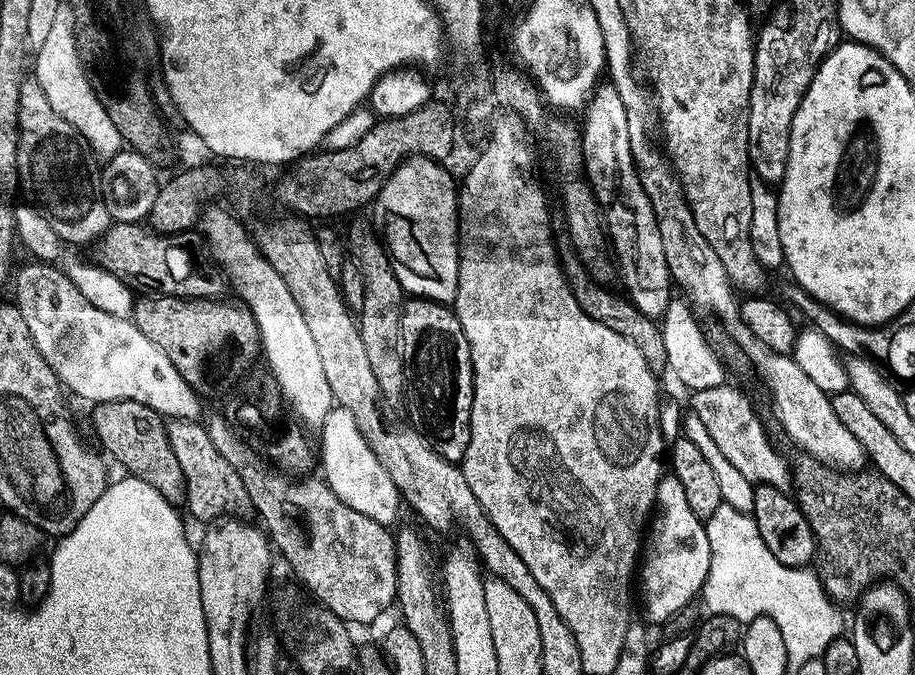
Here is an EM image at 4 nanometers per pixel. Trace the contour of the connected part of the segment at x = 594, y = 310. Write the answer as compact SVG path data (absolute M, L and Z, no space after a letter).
M566 234L559 235L554 243L557 247L558 263L564 271L564 276L571 286L575 301L578 302L578 306L581 306L582 312L590 315L590 318L594 318L595 321L602 322L604 326L608 326L618 335L629 336L631 341L634 342L634 346L641 351L646 366L650 368L652 373L657 376L661 375L667 369L667 354L659 323L649 316L642 315L625 297L621 296L620 298L612 291L590 280L587 267L580 256L577 255L572 240Z

